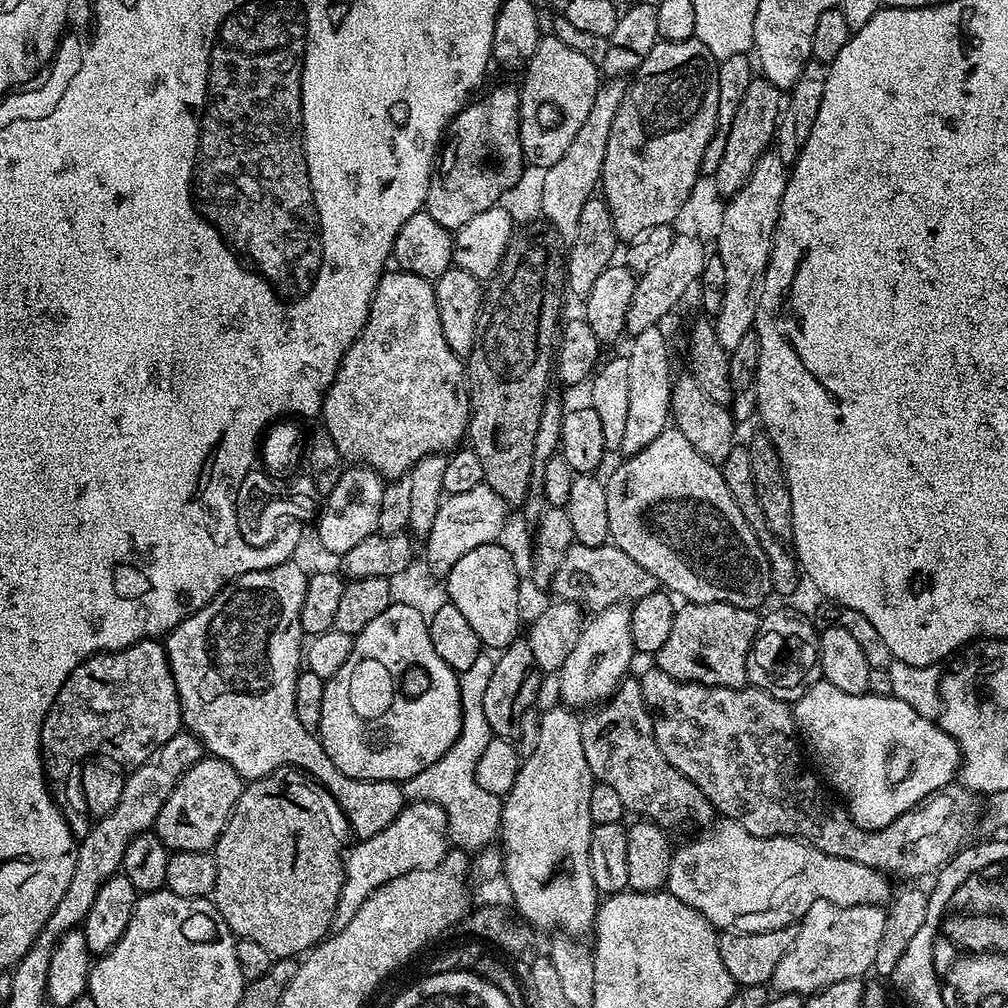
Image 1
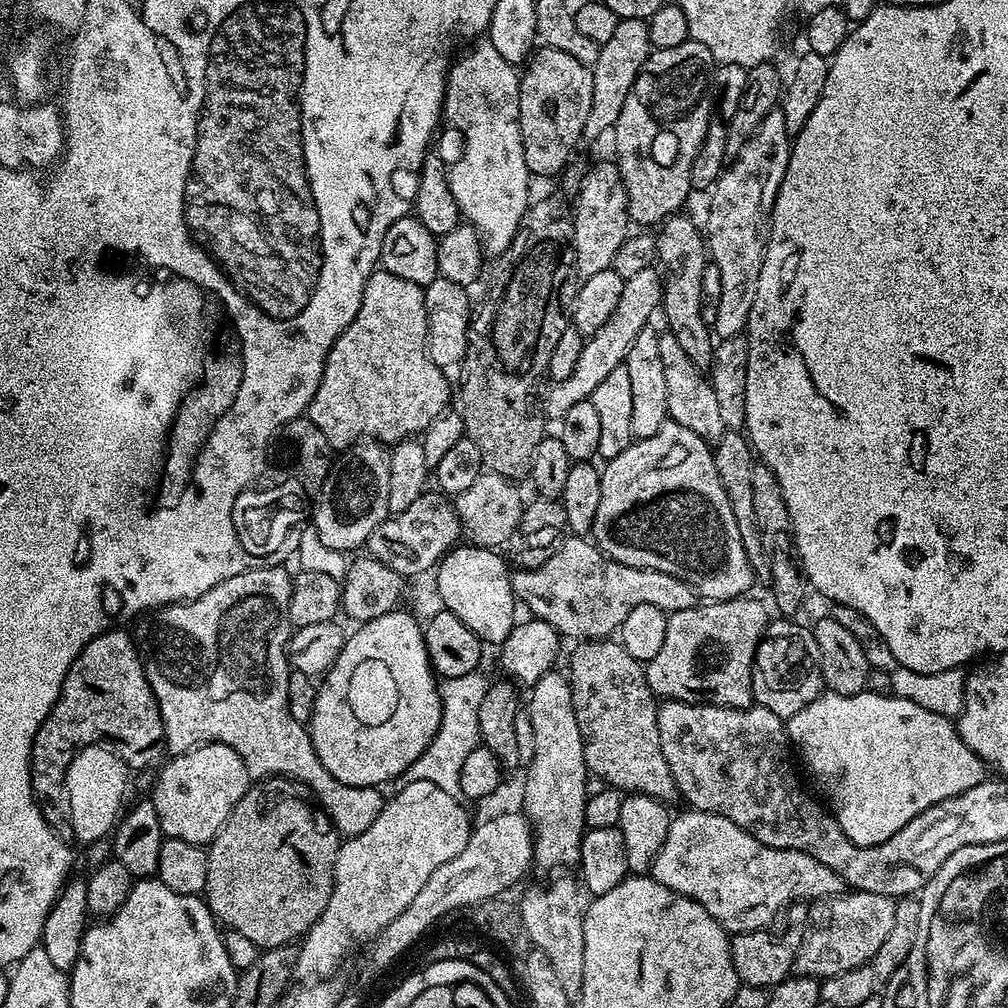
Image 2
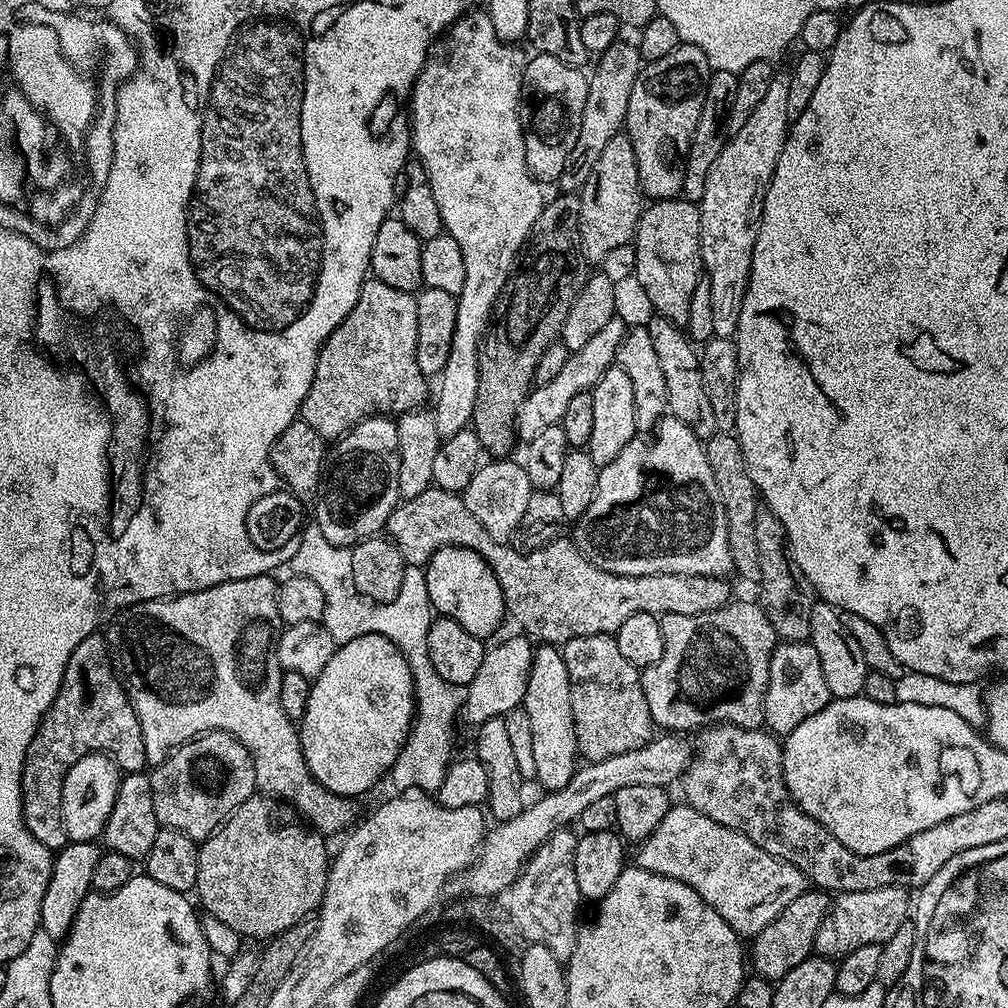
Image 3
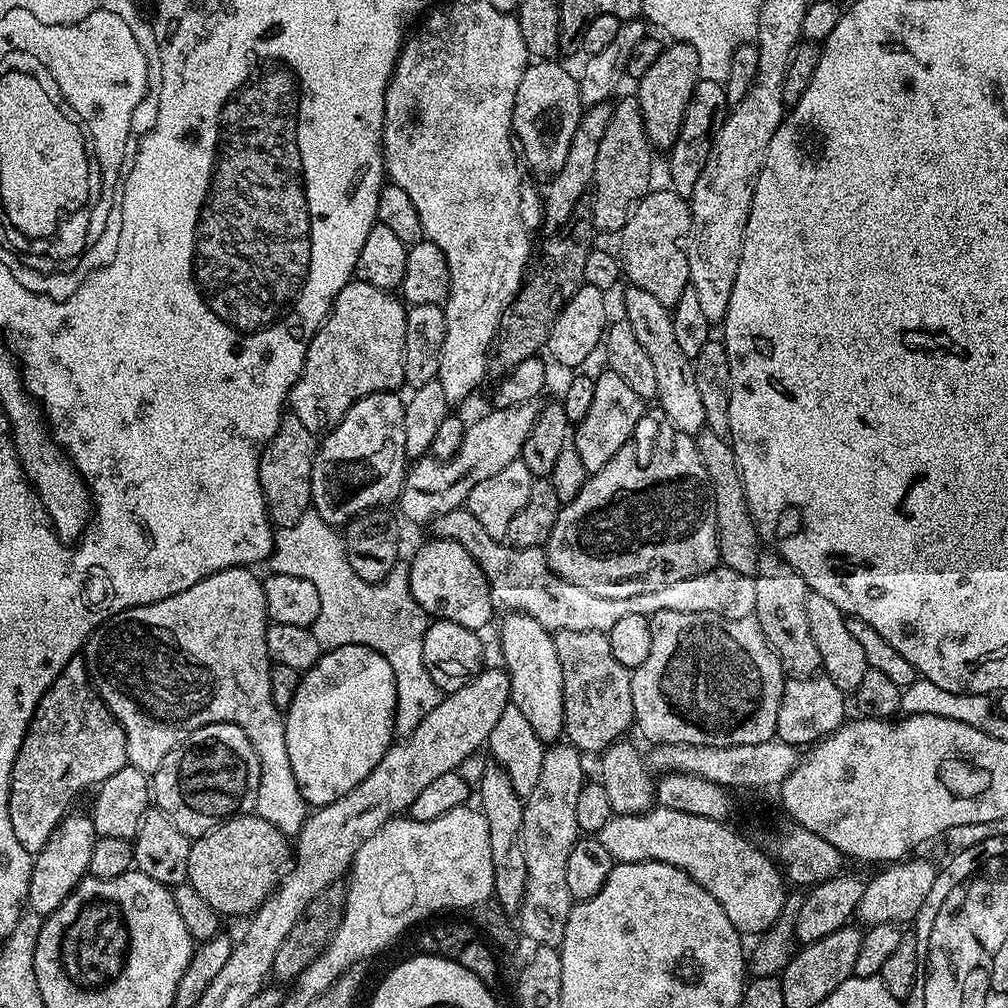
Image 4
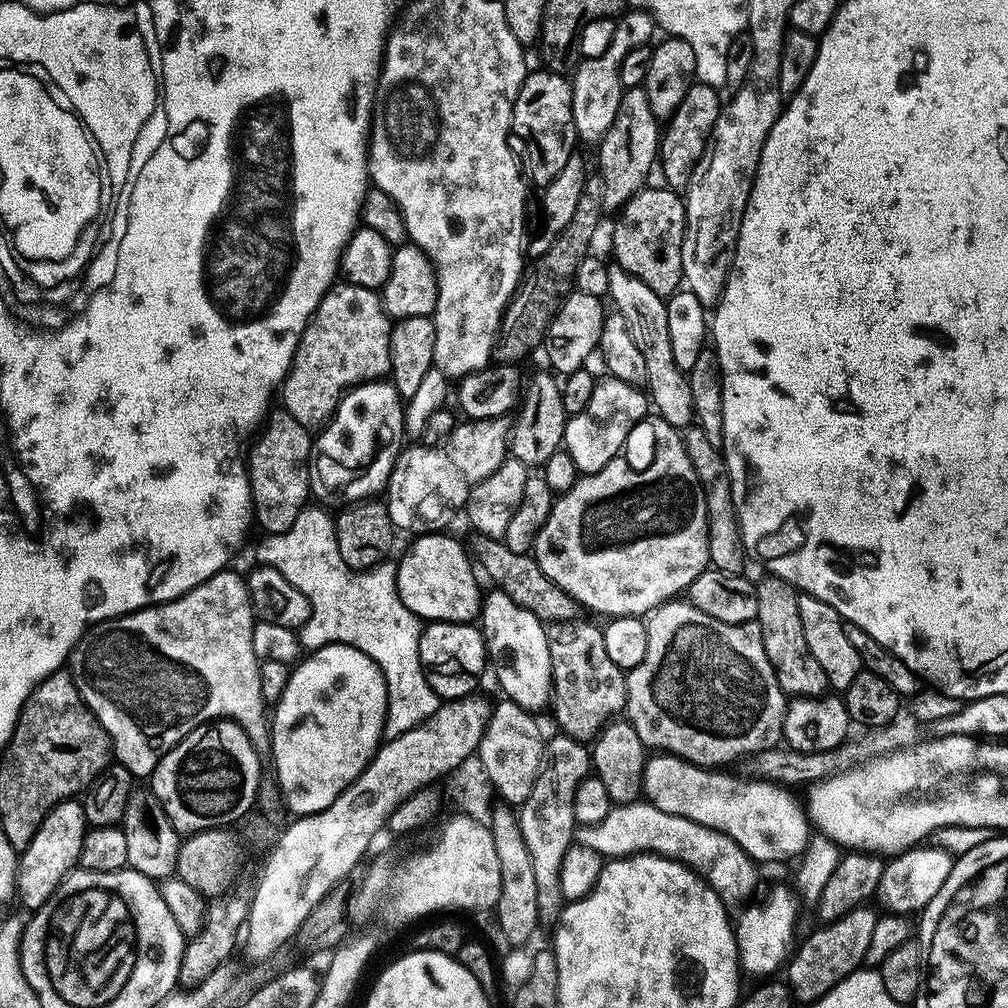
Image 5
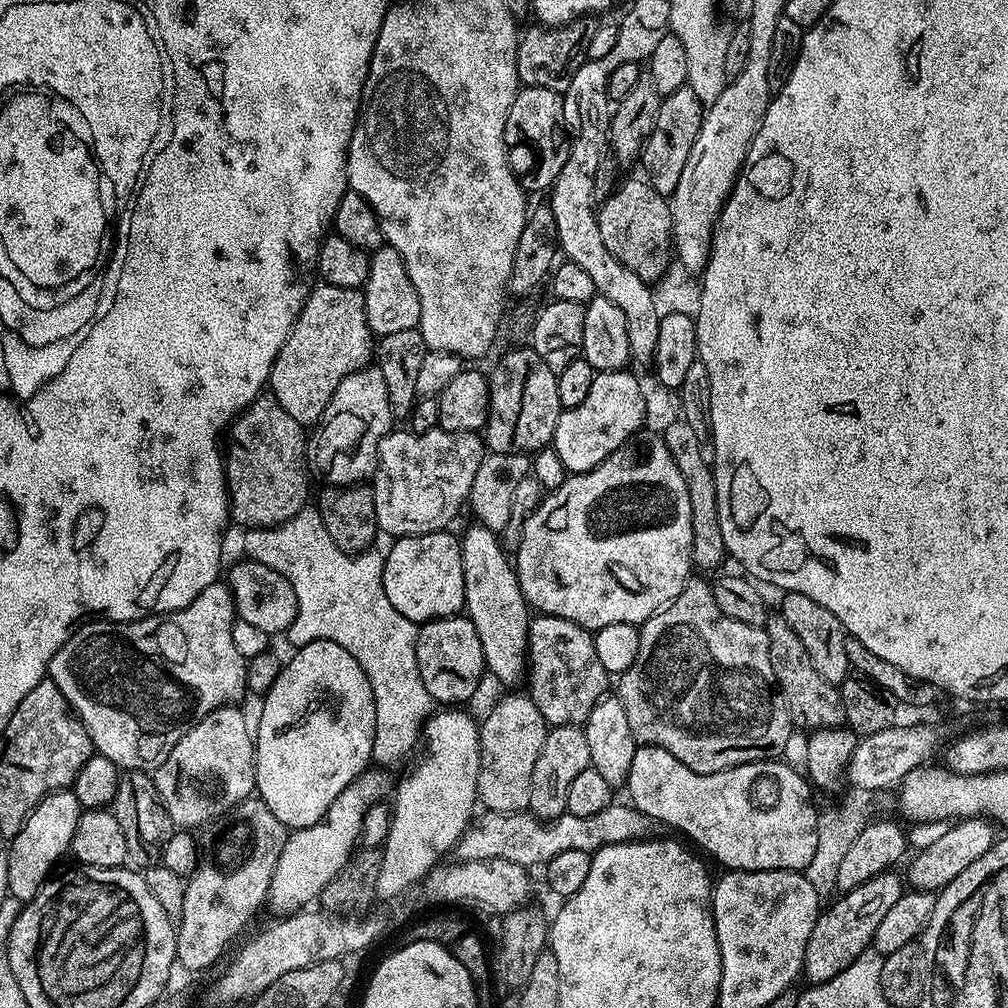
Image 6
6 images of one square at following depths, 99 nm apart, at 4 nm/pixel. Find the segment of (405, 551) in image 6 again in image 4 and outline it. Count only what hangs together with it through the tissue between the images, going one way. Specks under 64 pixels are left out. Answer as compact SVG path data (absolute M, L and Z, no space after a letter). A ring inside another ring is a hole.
M439 538L429 541L413 554L408 564L408 577L418 606L432 618L458 622L458 626L473 630L486 627L492 620L494 609L486 574L458 542Z

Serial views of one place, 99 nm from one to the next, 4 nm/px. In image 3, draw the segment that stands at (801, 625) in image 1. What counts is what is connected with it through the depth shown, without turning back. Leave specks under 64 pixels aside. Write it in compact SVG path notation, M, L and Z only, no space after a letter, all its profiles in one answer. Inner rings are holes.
M785 640L777 643L770 658L770 678L764 699L764 724L767 731L783 738L810 714L818 714L833 699L818 662L818 650L808 640Z

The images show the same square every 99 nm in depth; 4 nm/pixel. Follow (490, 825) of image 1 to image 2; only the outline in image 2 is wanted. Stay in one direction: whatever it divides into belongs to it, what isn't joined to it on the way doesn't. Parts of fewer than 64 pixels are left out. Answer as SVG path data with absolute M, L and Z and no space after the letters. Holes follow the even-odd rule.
M477 670L470 674L462 674L462 678L439 681L442 706L440 725L428 749L398 777L401 785L415 780L429 780L434 782L434 786L442 786L442 790L453 794L459 793L462 765L466 763L470 750L481 747L478 709L482 707L482 698L486 698L490 687L490 680L482 673L483 671Z

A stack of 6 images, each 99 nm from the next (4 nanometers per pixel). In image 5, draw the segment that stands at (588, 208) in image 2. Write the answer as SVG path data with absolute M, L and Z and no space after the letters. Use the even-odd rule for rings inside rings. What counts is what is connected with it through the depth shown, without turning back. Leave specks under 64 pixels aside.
M644 87L627 89L621 95L618 114L606 130L598 145L600 151L600 168L598 174L606 182L604 207L619 210L624 207L635 192L649 183L648 171L653 171L660 150L661 125L656 125L658 118L650 110L650 98L646 98Z

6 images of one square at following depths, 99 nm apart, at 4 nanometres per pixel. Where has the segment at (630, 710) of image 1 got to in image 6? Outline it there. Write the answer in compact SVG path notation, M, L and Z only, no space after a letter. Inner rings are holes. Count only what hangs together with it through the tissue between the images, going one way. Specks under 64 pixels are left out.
M536 614L528 621L527 695L549 724L583 726L590 710L609 691L610 673L598 662L593 633L566 618Z

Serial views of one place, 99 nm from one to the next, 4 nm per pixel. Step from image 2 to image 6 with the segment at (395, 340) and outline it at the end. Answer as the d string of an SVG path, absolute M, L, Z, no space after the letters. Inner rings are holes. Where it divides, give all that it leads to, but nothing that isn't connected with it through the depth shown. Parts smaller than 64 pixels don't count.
M320 282L313 287L304 300L302 310L282 346L278 350L272 372L268 375L267 387L274 398L301 426L319 425L330 398L338 390L338 382L360 368L369 367L374 356L374 334L369 330L364 310L364 293L355 288L330 286Z

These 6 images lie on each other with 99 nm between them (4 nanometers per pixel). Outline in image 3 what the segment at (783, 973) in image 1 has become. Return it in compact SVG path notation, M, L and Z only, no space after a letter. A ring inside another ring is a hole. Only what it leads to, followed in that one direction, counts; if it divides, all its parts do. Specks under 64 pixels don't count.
M898 886L878 890L841 892L831 901L826 918L816 935L815 955L839 958L858 950L858 946L884 944L910 918L910 892Z

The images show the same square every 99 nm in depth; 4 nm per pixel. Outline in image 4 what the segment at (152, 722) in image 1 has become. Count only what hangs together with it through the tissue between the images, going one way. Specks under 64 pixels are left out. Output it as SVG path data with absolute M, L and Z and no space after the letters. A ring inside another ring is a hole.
M80 658L66 662L66 666L38 702L32 721L28 723L28 729L22 738L22 746L18 746L18 754L14 758L8 799L10 830L14 830L14 838L18 838L22 850L33 854L41 852L46 842L50 842L50 834L54 834L64 817L69 815L71 808L68 807L71 806L72 799L90 784L99 786L106 778L110 778L110 774L118 774L118 770L122 770L128 763L126 734L107 704L92 687L88 665Z

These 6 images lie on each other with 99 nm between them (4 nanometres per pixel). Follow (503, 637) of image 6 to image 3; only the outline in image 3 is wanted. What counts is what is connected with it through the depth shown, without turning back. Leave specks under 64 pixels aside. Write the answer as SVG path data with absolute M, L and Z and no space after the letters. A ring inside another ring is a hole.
M540 646L532 653L532 669L526 682L526 694L522 705L530 718L530 730L534 737L534 770L535 783L541 784L544 790L553 790L566 786L578 767L576 735L574 734L574 714L570 702L570 674L566 674L566 662L563 651L556 646Z

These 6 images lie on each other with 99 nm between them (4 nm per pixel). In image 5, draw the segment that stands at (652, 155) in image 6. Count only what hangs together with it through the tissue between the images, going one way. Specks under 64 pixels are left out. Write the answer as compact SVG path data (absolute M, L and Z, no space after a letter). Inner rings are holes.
M699 82L689 83L686 98L678 102L678 106L667 117L666 127L660 137L660 150L658 153L658 172L664 175L663 183L673 190L683 190L690 182L690 174L696 163L702 158L708 140L712 136L714 122L722 107L722 96L717 89L709 84ZM668 124L668 128L667 128Z

